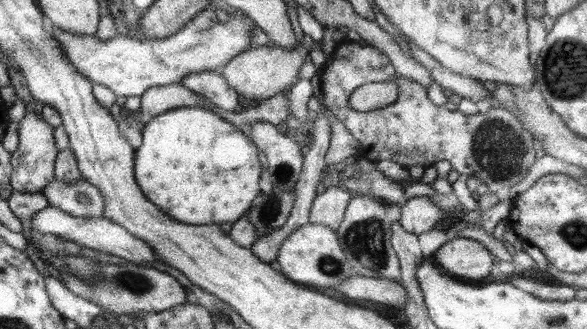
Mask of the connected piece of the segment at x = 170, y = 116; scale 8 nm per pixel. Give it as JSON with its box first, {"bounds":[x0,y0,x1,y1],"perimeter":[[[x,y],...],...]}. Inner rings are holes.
{"bounds":[135,108,263,225],"perimeter":[[[171,108],[144,125],[142,146],[135,150],[135,180],[147,200],[177,221],[191,225],[233,223],[261,194],[258,181],[263,166],[258,152],[240,128],[211,110]],[[216,144],[236,144],[236,160],[232,150],[222,156],[214,154]]]}

